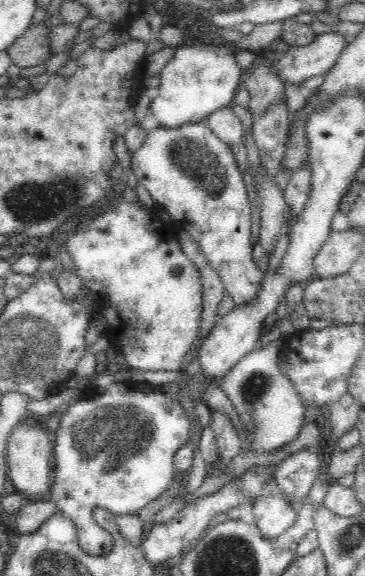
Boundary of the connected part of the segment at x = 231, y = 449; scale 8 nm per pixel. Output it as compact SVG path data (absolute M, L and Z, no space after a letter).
M211 412L209 426L215 433L218 461L216 463L205 463L206 473L204 479L219 475L225 469L225 466L230 463L230 460L236 457L241 449L244 449L238 432L232 428L226 414Z

